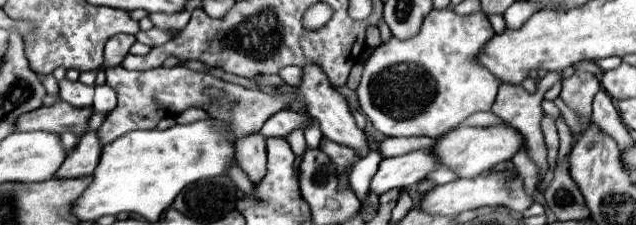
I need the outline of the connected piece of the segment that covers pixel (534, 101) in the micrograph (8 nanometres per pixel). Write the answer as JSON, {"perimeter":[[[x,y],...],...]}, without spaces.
{"perimeter":[[[557,71],[547,73],[547,75],[539,81],[539,87],[537,87],[535,93],[527,93],[521,85],[501,85],[501,87],[499,87],[499,93],[497,93],[497,99],[495,99],[493,107],[491,107],[491,111],[493,111],[503,123],[513,125],[515,129],[519,129],[519,131],[525,135],[525,139],[527,139],[527,147],[529,147],[529,149],[527,149],[527,155],[529,155],[531,161],[535,161],[535,165],[539,167],[539,183],[537,183],[537,191],[539,191],[539,187],[541,187],[541,183],[543,183],[543,177],[545,177],[545,173],[547,173],[547,169],[549,169],[549,163],[547,163],[547,147],[545,147],[543,133],[541,133],[541,127],[539,127],[539,123],[541,123],[541,115],[543,115],[541,101],[543,101],[545,91],[547,91],[555,81],[559,81],[559,77],[561,77],[561,73],[557,73]]]}

